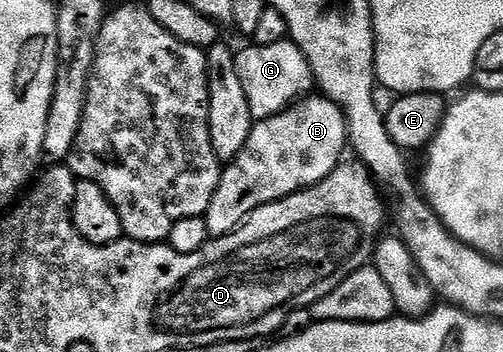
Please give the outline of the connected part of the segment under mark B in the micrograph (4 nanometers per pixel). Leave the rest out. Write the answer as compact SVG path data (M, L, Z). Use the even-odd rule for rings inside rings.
M323 94L309 95L277 116L257 121L246 146L221 171L220 184L206 213L209 233L227 236L254 210L322 183L341 163L340 155L348 147L348 119L343 109Z

